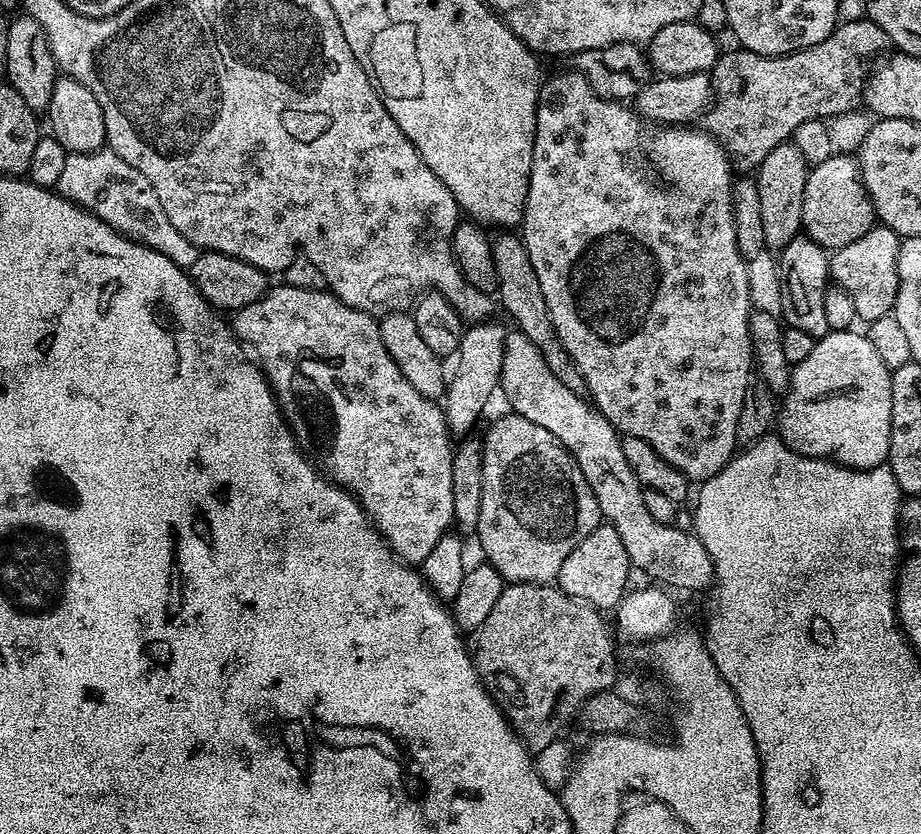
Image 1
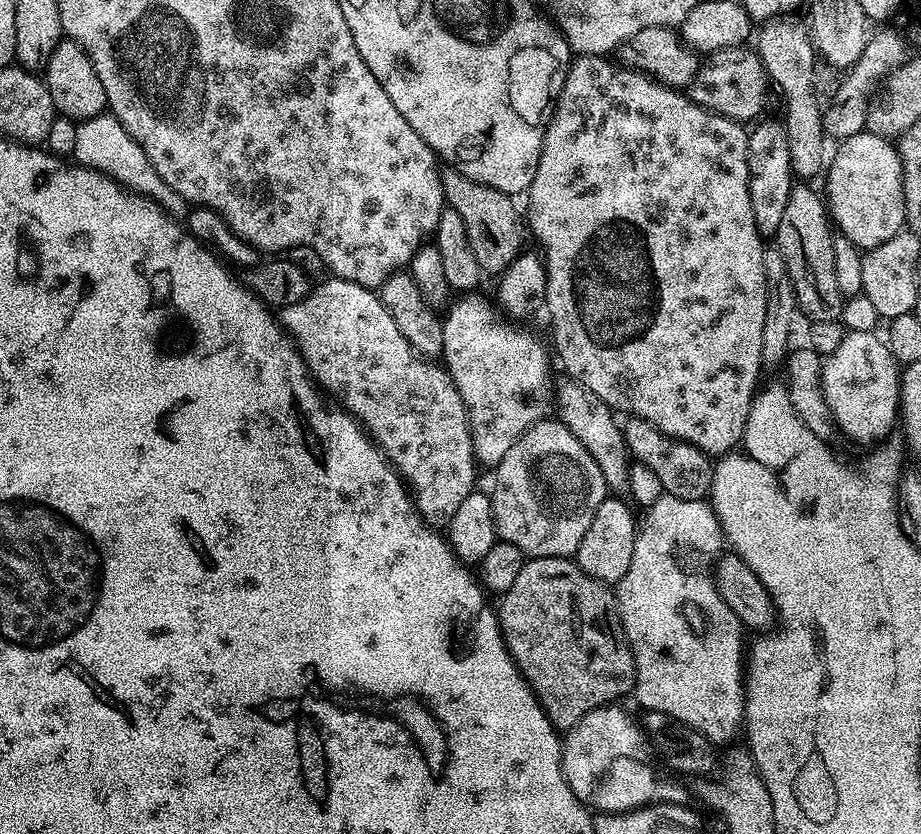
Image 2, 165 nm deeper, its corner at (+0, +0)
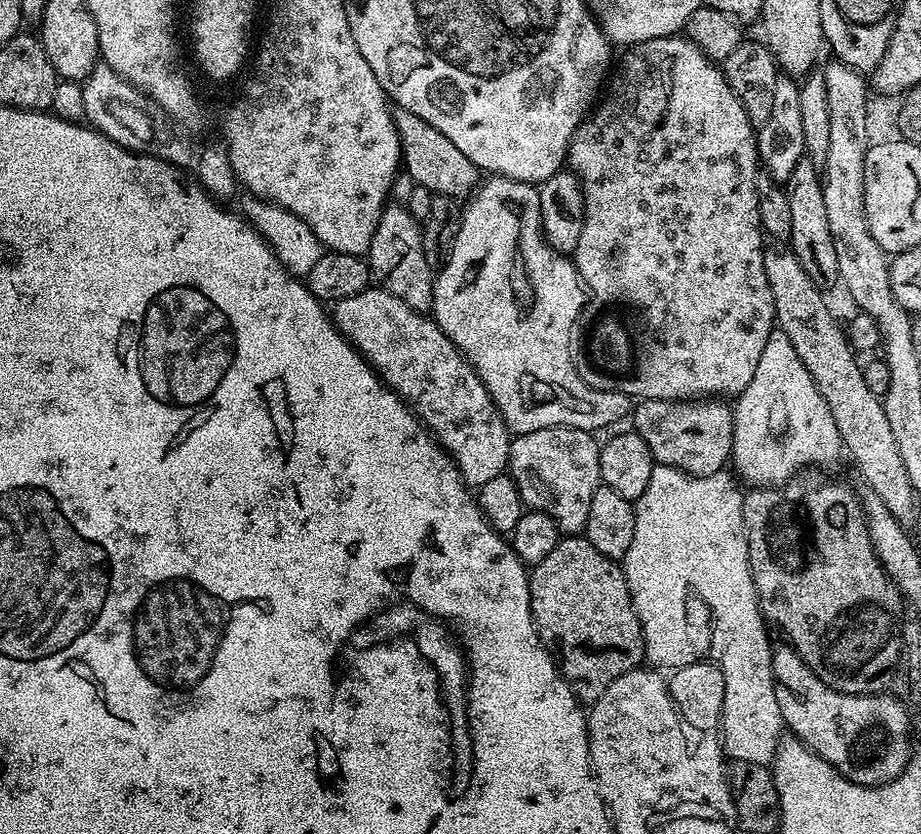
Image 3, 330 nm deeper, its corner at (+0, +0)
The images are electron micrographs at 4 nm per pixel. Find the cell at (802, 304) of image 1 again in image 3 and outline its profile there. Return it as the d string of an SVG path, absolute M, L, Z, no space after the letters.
M807 158L800 160L798 166L794 166L794 174L790 174L786 182L786 191L790 198L790 247L798 262L802 262L802 270L810 274L810 282L814 282L822 290L829 290L828 288L837 287L840 275L838 253L834 251L834 238L830 238L830 225L826 219L823 189L822 176L817 165Z

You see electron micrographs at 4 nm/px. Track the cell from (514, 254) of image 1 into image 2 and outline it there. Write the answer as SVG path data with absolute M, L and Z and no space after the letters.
M445 167L440 173L440 185L444 191L444 202L447 207L452 208L460 215L461 222L464 223L464 232L470 238L474 238L475 243L481 249L484 248L516 248L521 247L520 244L520 224L522 228L522 216L516 213L516 204L511 195L502 190L494 190L494 186L483 184L482 182L474 182L470 178L466 178L461 172L457 172L455 168Z

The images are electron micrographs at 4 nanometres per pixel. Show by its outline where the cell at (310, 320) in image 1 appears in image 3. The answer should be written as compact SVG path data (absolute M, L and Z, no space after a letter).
M369 286L358 294L350 294L350 298L335 301L333 308L336 309L331 309L330 315L337 330L363 354L364 361L376 371L385 386L391 388L416 413L420 423L456 463L465 484L478 490L490 482L490 478L505 475L513 433L508 431L498 406L472 369L472 364L460 353L460 348L446 338L431 315L406 306L402 298L394 298L394 294L379 286Z

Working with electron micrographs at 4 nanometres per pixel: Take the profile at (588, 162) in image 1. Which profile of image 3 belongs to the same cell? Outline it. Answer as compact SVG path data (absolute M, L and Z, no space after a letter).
M687 35L650 38L641 44L625 47L623 52L624 57L615 61L614 71L607 81L604 101L602 96L590 114L581 120L568 147L567 167L582 181L584 189L584 221L574 253L574 263L580 271L585 289L591 295L593 292L602 303L637 304L636 312L644 323L644 357L641 360L639 357L634 368L636 373L622 384L622 390L629 398L637 401L735 398L742 390L746 390L746 386L750 386L750 378L754 378L754 370L758 370L758 358L762 358L762 346L766 346L776 324L774 298L764 265L766 237L758 214L758 157L754 125L748 120L742 102L738 102L738 94L730 90L723 67L711 60Z

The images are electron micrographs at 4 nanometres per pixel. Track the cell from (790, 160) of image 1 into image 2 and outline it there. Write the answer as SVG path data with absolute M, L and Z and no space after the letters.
M781 14L765 23L764 28L759 29L754 40L755 51L760 53L760 61L764 63L764 69L768 72L768 79L780 91L784 99L784 116L782 123L786 130L786 138L790 142L790 158L792 159L792 170L797 177L812 178L808 176L821 175L826 164L826 152L824 156L824 113L822 111L822 100L816 97L816 64L818 65L818 53L812 45L811 31L803 19L795 20L792 14Z

